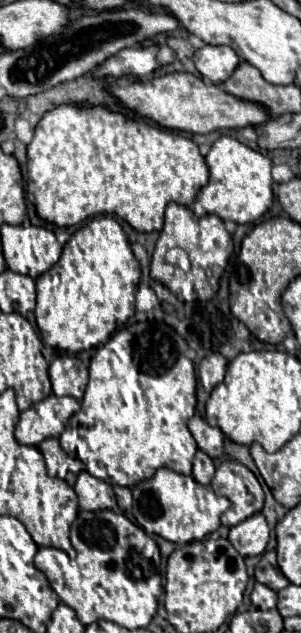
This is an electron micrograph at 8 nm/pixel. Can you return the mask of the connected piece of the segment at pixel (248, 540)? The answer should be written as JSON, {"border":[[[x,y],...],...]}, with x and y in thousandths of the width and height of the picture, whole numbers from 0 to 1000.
{"border":[[[841,812],[834,818],[807,821],[801,828],[774,831],[761,840],[761,856],[801,878],[860,878],[874,875],[894,856],[894,831],[874,812]]]}

